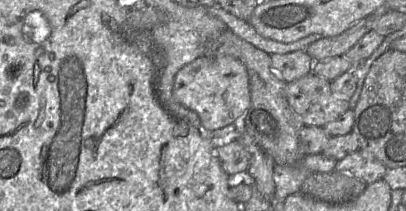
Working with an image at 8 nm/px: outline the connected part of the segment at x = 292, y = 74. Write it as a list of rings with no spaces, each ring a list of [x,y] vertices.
[[[306,51],[270,54],[272,69],[286,82],[292,82],[312,72],[314,59]]]

